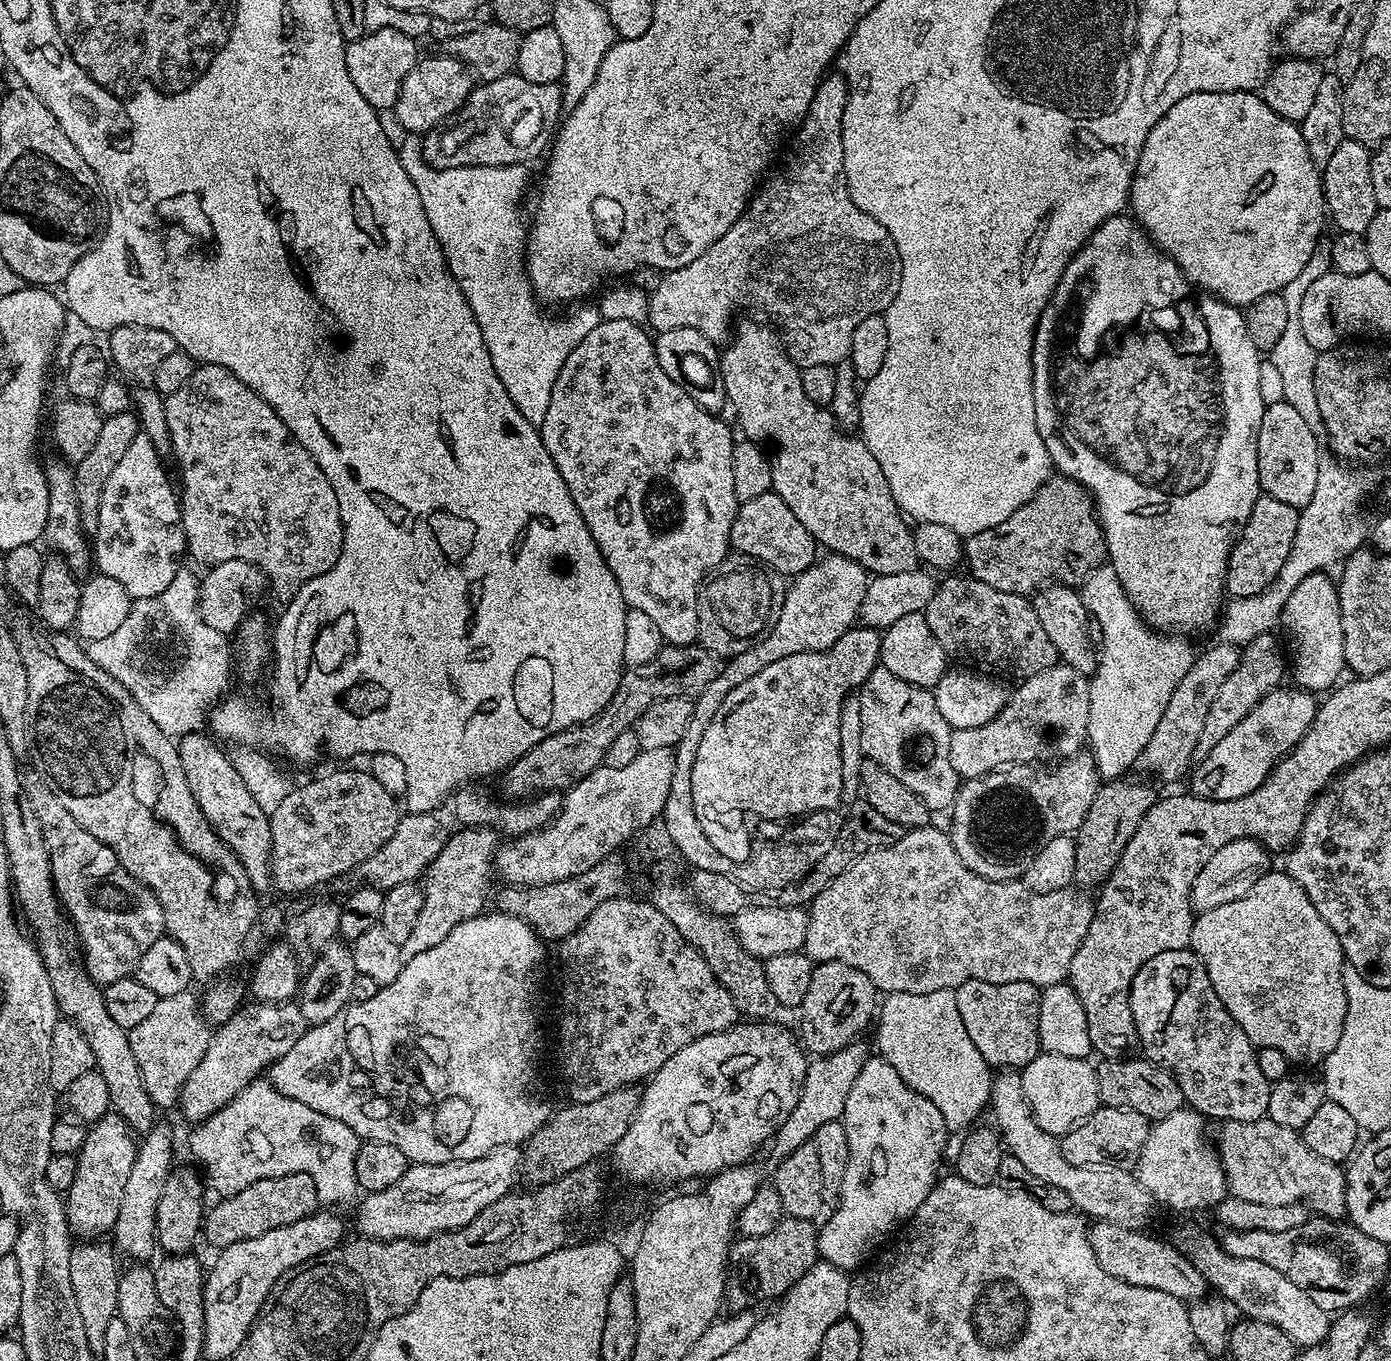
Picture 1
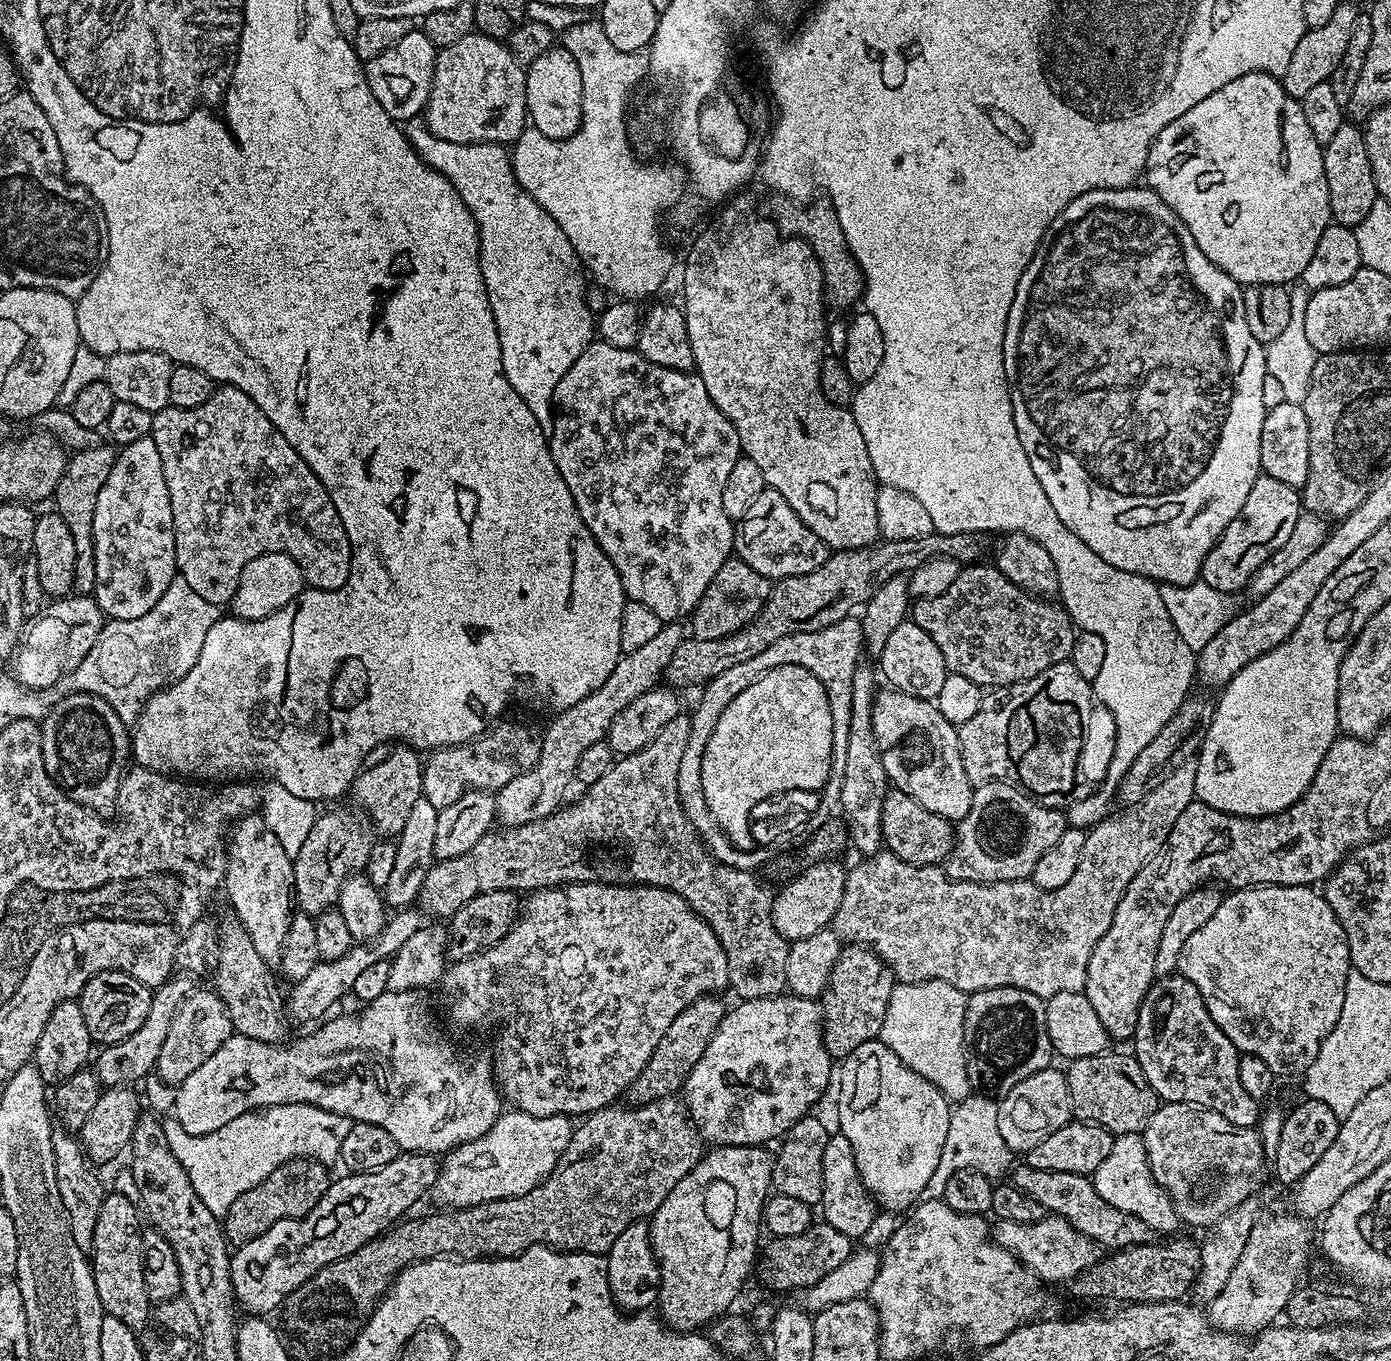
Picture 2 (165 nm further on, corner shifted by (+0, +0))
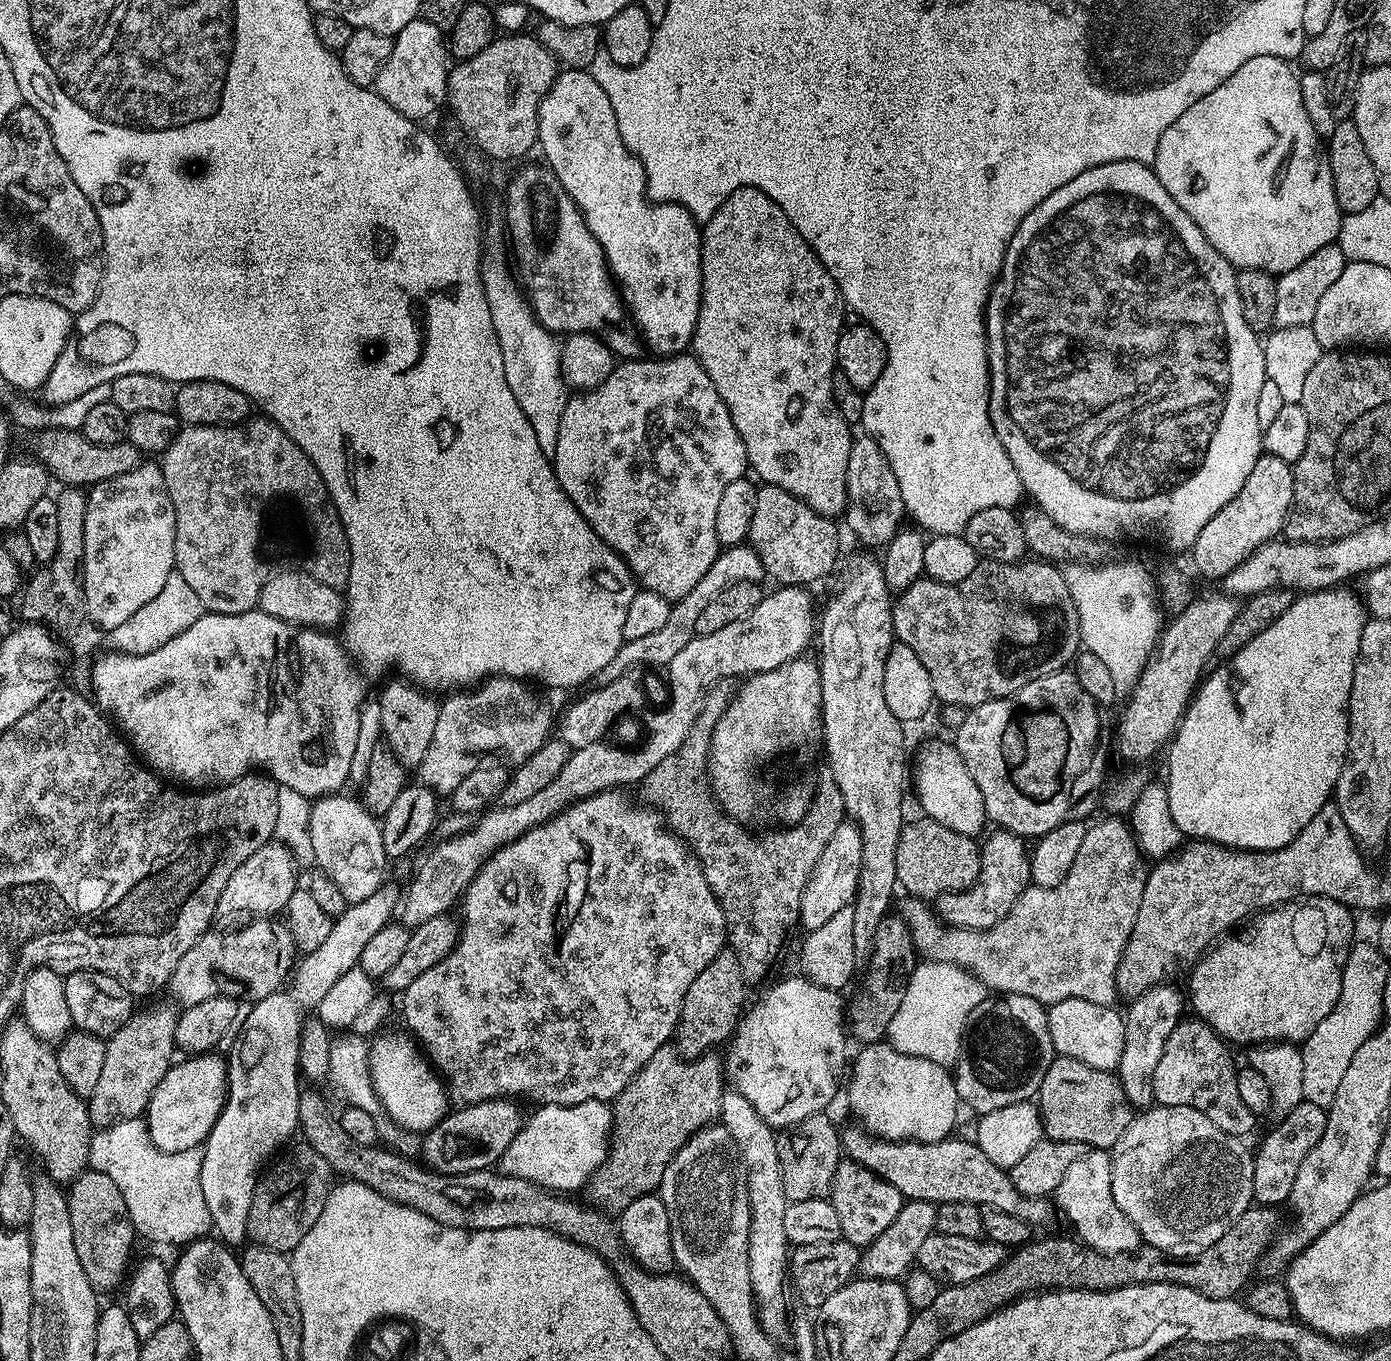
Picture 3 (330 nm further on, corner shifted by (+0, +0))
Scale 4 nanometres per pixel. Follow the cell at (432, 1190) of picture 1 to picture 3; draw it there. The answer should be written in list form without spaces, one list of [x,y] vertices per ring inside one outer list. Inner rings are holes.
[[[603,1100],[577,1104],[545,1104],[521,1125],[514,1142],[498,1165],[505,1176],[526,1178],[539,1188],[557,1194],[576,1194],[583,1189],[608,1157],[612,1139],[612,1110]]]

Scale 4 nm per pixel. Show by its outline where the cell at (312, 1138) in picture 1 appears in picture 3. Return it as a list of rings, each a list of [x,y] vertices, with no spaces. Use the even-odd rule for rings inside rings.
[[[143,1119],[123,1120],[111,1124],[108,1128],[93,1131],[90,1142],[90,1158],[88,1159],[91,1171],[107,1174],[118,1186],[122,1194],[122,1202],[126,1202],[128,1221],[137,1237],[145,1236],[156,1244],[177,1244],[183,1246],[191,1244],[193,1240],[207,1237],[212,1232],[212,1219],[206,1210],[206,1200],[202,1198],[202,1158],[203,1147],[182,1150],[181,1152],[163,1152],[152,1145],[148,1136],[148,1126]]]

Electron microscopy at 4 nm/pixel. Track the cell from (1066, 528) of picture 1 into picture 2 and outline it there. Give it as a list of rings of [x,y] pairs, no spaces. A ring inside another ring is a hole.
[[[971,532],[949,536],[933,534],[926,538],[884,540],[871,544],[868,548],[855,548],[845,552],[833,551],[828,560],[818,566],[818,570],[775,581],[770,598],[762,606],[762,610],[749,624],[742,626],[742,630],[726,634],[726,638],[684,639],[682,646],[678,646],[678,650],[674,652],[674,658],[668,667],[667,683],[676,690],[688,688],[691,684],[703,686],[718,678],[718,674],[725,670],[762,654],[762,650],[774,646],[778,638],[826,630],[826,626],[834,626],[834,622],[853,615],[857,611],[855,608],[863,609],[871,596],[883,584],[890,582],[890,578],[910,574],[935,556],[957,560],[961,566],[979,561],[980,540],[979,535]]]

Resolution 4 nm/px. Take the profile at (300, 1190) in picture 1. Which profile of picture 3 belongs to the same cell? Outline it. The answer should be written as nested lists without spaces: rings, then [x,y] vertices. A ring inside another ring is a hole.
[[[307,1146],[270,1168],[256,1181],[248,1215],[248,1240],[262,1248],[291,1254],[318,1222],[334,1187],[334,1173],[326,1158]]]

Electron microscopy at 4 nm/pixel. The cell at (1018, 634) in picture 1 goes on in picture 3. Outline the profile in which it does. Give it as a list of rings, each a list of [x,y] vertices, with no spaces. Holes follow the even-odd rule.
[[[1028,558],[1023,562],[981,559],[967,578],[962,578],[962,582],[954,582],[953,584],[927,578],[916,580],[895,597],[892,605],[892,631],[895,639],[899,643],[910,646],[910,650],[914,650],[914,654],[918,654],[922,666],[926,666],[926,674],[930,674],[930,682],[934,686],[936,700],[939,703],[942,702],[941,705],[957,704],[965,710],[982,706],[982,702],[990,702],[1003,696],[1013,696],[1015,692],[1022,690],[1022,686],[1026,686],[1051,672],[1067,669],[1073,663],[1076,653],[1082,648],[1078,610],[1074,606],[1074,598],[1070,598],[1070,586],[1066,586],[1064,573],[1055,563],[1045,562],[1039,558]]]

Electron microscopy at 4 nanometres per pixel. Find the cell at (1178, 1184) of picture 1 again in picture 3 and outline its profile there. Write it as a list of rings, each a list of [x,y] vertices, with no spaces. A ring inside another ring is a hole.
[[[1086,1150],[1066,1169],[1062,1182],[1054,1193],[1055,1203],[1072,1223],[1075,1235],[1081,1244],[1102,1254],[1122,1254],[1141,1247],[1140,1231],[1118,1210],[1112,1193],[1112,1158],[1104,1150]]]

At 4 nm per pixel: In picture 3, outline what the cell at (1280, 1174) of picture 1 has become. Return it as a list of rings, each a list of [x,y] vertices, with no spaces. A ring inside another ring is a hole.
[[[1162,1104],[1141,1111],[1139,1115],[1132,1119],[1130,1126],[1126,1126],[1122,1138],[1118,1138],[1118,1142],[1110,1150],[1114,1202],[1118,1206],[1118,1210],[1122,1210],[1122,1214],[1140,1231],[1140,1239],[1147,1247],[1157,1248],[1177,1258],[1197,1256],[1199,1252],[1206,1250],[1206,1246],[1214,1246],[1214,1242],[1218,1242],[1218,1238],[1222,1238],[1222,1234],[1226,1234],[1226,1230],[1230,1230],[1232,1223],[1253,1203],[1253,1153],[1250,1151],[1250,1148],[1248,1152],[1248,1148],[1244,1143],[1245,1141],[1241,1137],[1226,1134],[1226,1130],[1214,1126],[1214,1122],[1210,1122],[1210,1118],[1206,1118],[1206,1114],[1202,1114],[1202,1110],[1194,1110],[1190,1106],[1166,1106]]]

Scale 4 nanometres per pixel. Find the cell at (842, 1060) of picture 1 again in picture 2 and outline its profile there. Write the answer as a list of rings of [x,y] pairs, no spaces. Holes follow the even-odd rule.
[[[726,1144],[705,1151],[650,1218],[648,1233],[660,1267],[658,1315],[673,1331],[695,1333],[719,1320],[739,1298],[761,1247],[764,1202],[772,1188],[774,1156],[768,1150]]]

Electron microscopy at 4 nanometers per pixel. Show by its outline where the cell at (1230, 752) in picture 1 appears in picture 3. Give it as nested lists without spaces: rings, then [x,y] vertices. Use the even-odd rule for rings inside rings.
[[[1337,586],[1335,588],[1326,588],[1322,592],[1306,592],[1297,595],[1293,599],[1290,610],[1286,610],[1286,614],[1282,614],[1282,618],[1278,618],[1278,622],[1274,622],[1274,626],[1266,626],[1266,630],[1262,630],[1262,634],[1258,634],[1258,638],[1254,638],[1254,642],[1246,642],[1246,646],[1242,646],[1242,650],[1238,650],[1238,654],[1234,654],[1230,659],[1223,661],[1219,665],[1221,668],[1214,669],[1215,667],[1213,667],[1207,673],[1206,679],[1201,683],[1200,687],[1196,689],[1196,694],[1192,697],[1192,703],[1185,710],[1183,718],[1180,719],[1180,725],[1176,728],[1176,735],[1172,737],[1166,748],[1166,753],[1168,752],[1168,780],[1166,779],[1166,787],[1170,798],[1170,818],[1174,818],[1174,826],[1178,826],[1178,830],[1185,837],[1192,840],[1208,840],[1211,844],[1220,844],[1224,848],[1235,848],[1242,852],[1273,852],[1279,848],[1285,848],[1300,831],[1306,826],[1310,826],[1314,814],[1318,814],[1319,810],[1333,799],[1336,783],[1338,782],[1338,774],[1342,774],[1342,766],[1348,753],[1348,699],[1350,698],[1350,686],[1354,682],[1354,666],[1356,665],[1358,650],[1362,642],[1362,630],[1366,623],[1366,609],[1361,597],[1357,593],[1355,596],[1354,593],[1347,592],[1346,589],[1347,587]]]

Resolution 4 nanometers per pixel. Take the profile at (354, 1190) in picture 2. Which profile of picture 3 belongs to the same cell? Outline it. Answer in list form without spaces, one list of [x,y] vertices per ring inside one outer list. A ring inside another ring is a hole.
[[[508,1098],[499,1100],[483,1100],[477,1104],[464,1104],[460,1109],[449,1111],[448,1115],[443,1116],[437,1124],[423,1135],[424,1140],[424,1160],[433,1172],[441,1172],[444,1176],[454,1174],[466,1174],[467,1172],[477,1172],[483,1168],[491,1169],[499,1165],[502,1154],[514,1142],[522,1125],[522,1116],[515,1108],[513,1101]]]

